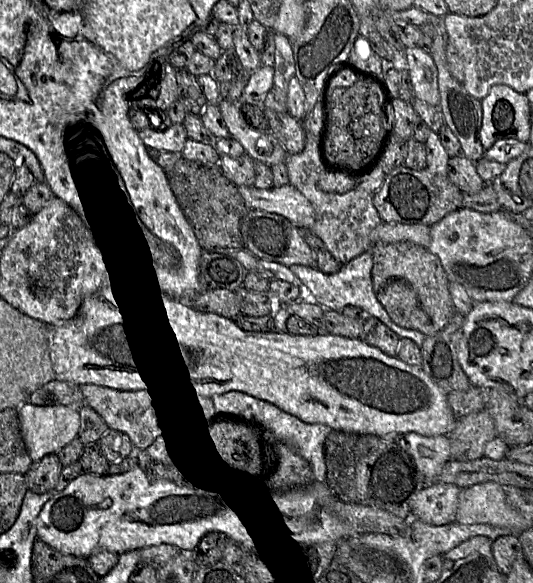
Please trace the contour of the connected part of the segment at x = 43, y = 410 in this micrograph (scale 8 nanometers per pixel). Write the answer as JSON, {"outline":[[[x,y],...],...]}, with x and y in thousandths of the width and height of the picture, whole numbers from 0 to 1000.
{"outline":[[[47,690],[34,700],[39,743],[51,774],[62,792],[73,791],[84,780],[107,777],[139,751],[146,750],[150,736],[150,702],[124,695],[66,695]]]}

